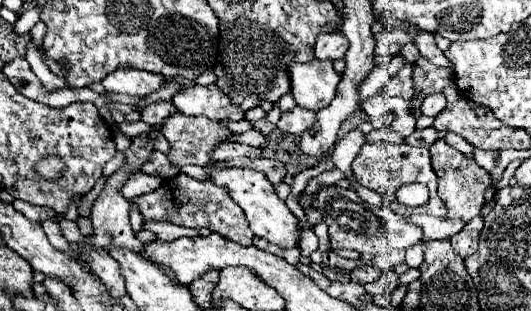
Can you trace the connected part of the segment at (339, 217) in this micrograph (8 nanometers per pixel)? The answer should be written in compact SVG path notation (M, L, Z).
M323 187L315 197L315 209L323 213L323 221L329 225L329 239L333 249L351 249L361 255L407 251L423 239L421 227L405 221L389 207L373 207L365 203L353 189Z

